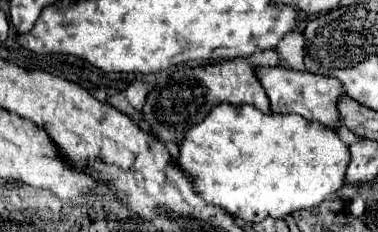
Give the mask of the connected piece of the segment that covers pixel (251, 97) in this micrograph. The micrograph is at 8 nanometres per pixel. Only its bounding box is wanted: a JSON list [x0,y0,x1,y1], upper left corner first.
[142,59,270,145]

